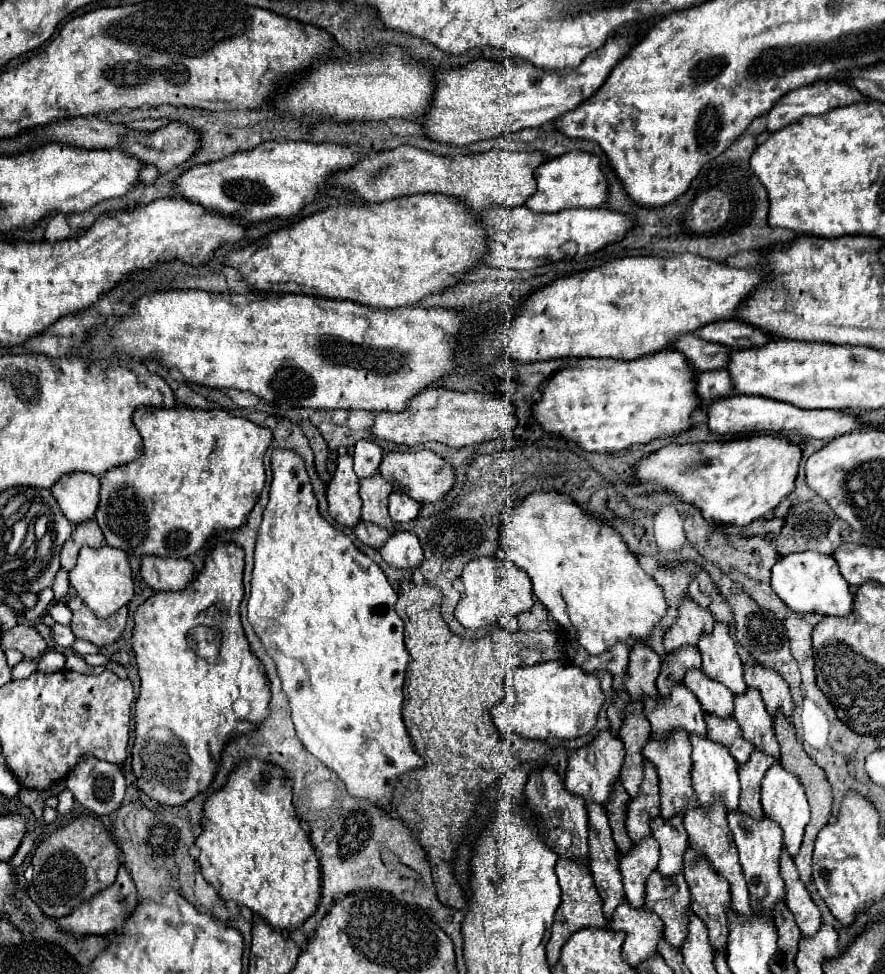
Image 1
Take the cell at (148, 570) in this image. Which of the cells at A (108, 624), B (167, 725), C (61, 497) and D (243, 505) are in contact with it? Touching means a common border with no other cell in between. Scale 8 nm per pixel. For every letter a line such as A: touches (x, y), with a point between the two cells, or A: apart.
A: apart
B: touches (178, 589)
C: apart
D: touches (163, 556)

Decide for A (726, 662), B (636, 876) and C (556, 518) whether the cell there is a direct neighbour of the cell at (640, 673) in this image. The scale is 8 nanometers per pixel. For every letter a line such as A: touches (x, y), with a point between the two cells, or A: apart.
A: apart
B: apart
C: touches (636, 642)

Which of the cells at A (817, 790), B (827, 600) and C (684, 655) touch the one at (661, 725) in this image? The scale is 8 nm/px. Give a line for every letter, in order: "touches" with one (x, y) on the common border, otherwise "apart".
A: apart
B: apart
C: touches (670, 689)

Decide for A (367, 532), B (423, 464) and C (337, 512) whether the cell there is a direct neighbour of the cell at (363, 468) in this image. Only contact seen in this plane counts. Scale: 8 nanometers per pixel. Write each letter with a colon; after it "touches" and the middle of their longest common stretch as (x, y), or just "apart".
A: apart
B: touches (380, 461)
C: touches (353, 468)

